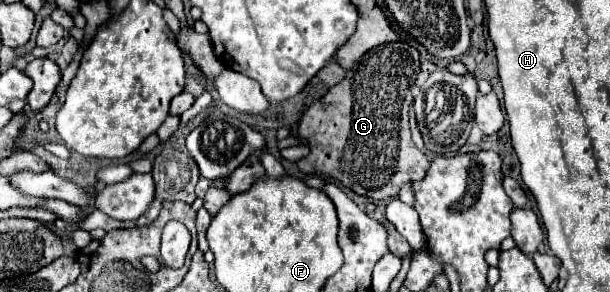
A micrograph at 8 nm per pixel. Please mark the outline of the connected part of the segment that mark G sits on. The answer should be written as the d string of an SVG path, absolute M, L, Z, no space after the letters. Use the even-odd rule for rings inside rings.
M395 41L395 43L385 43L385 45L379 45L379 47L373 47L371 51L367 51L367 53L347 71L347 75L345 75L345 79L343 79L341 83L333 85L319 101L315 101L315 103L313 103L311 107L307 107L307 111L303 113L301 123L299 123L299 135L309 141L309 149L311 149L311 151L309 151L307 157L303 157L303 159L297 161L299 171L301 171L301 173L309 173L309 175L313 175L313 171L315 171L315 175L331 177L331 179L335 179L335 181L341 181L341 183L343 183L345 187L349 187L353 193L363 195L363 197L369 197L369 199L393 199L393 197L397 197L397 193L399 193L399 189L401 189L403 183L423 179L425 173L427 173L427 169L429 169L429 159L425 157L425 153L421 153L421 151L413 145L413 141L411 141L411 131L409 131L409 115L407 115L407 113L409 113L409 107L411 107L411 85L413 85L413 81L415 81L417 71L419 71L419 51L417 51L417 47L413 47L413 45L411 45L411 49L403 49L403 47L401 47L401 41Z

